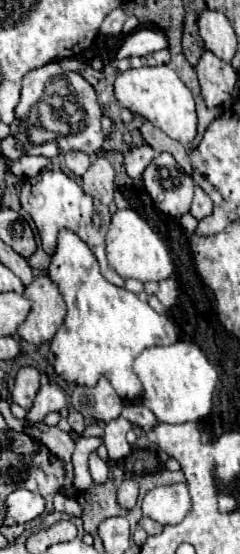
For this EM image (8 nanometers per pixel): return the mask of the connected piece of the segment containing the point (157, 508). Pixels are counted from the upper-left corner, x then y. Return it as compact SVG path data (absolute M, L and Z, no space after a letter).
M186 483L154 487L142 501L142 513L162 525L180 523L192 509L192 497Z

